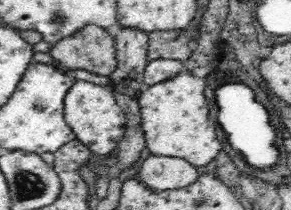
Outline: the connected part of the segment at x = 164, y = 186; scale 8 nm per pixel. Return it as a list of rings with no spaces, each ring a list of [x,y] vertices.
[[[149,156],[139,169],[139,181],[153,191],[177,191],[199,179],[195,166],[180,157]]]

